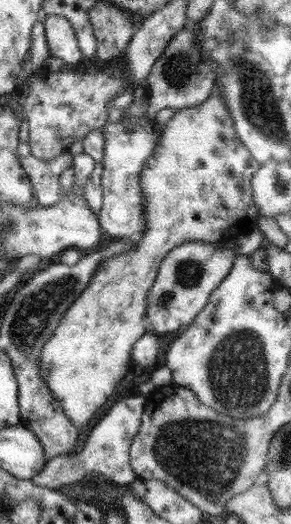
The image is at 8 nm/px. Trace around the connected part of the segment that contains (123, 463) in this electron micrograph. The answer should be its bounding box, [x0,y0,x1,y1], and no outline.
[31,397,147,489]

